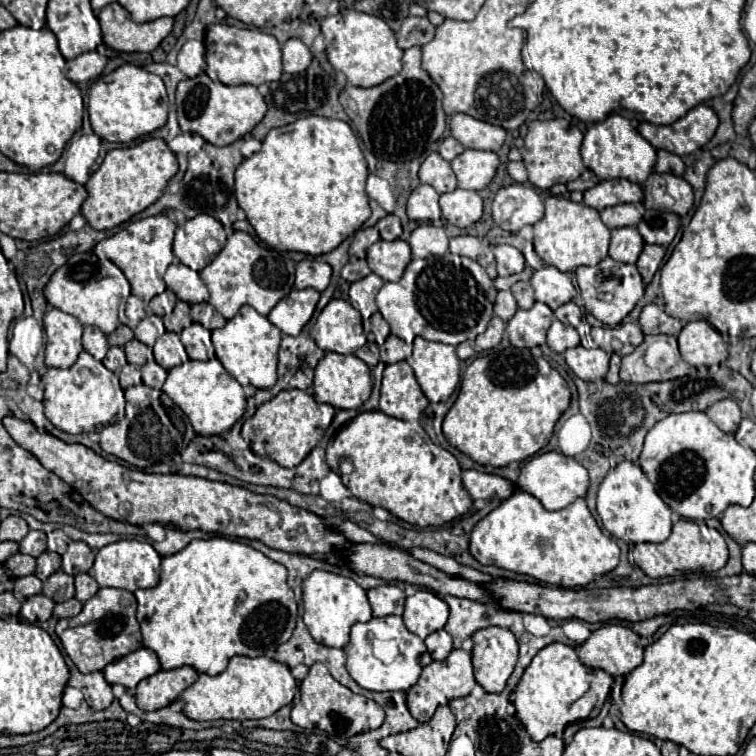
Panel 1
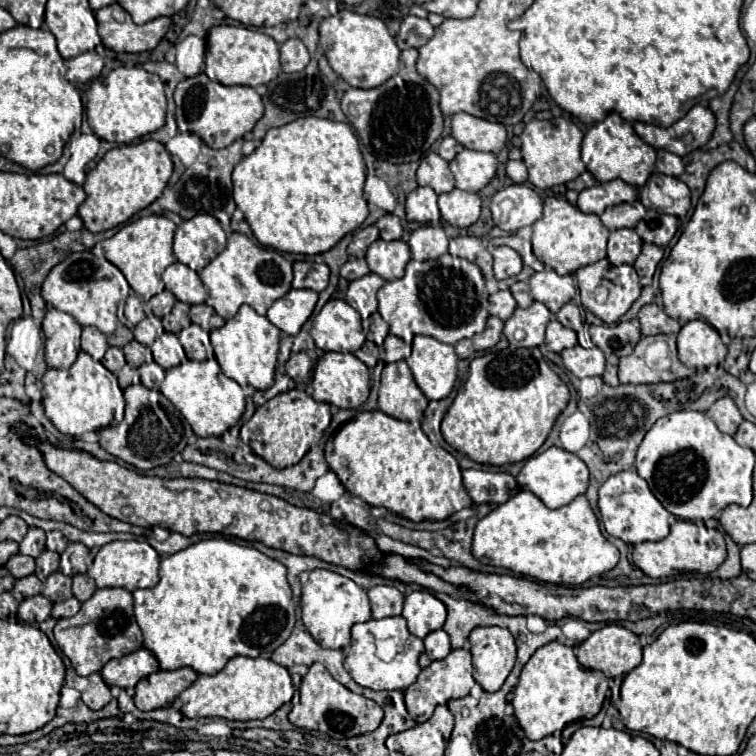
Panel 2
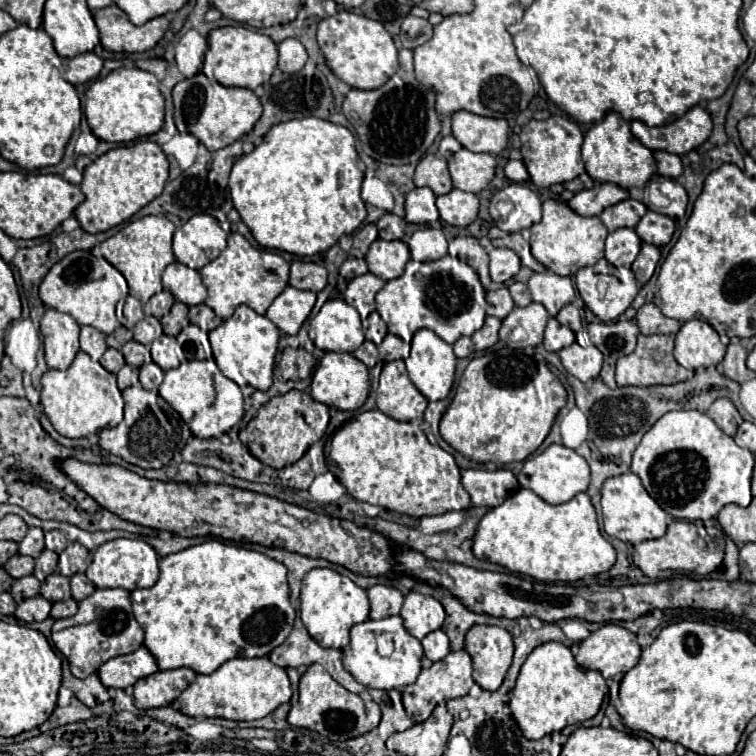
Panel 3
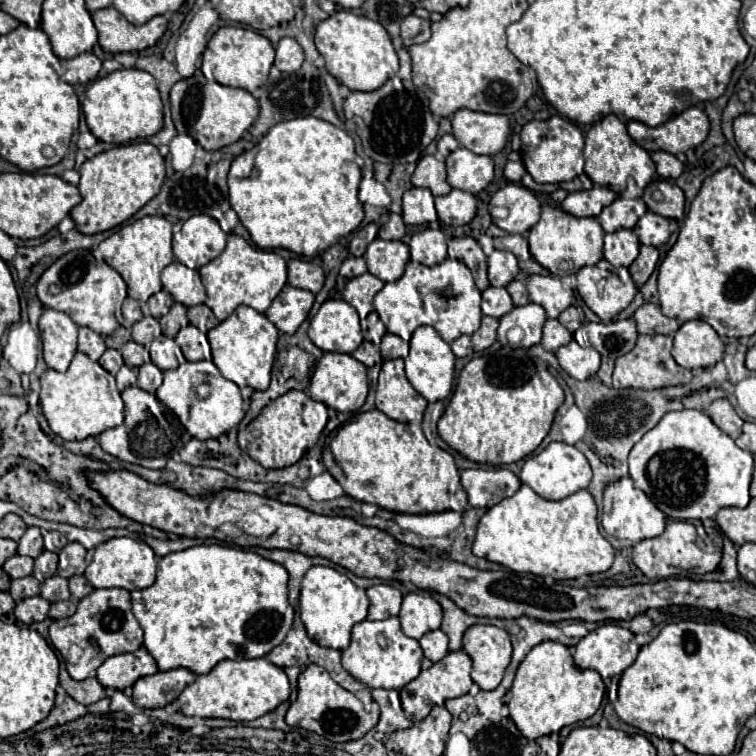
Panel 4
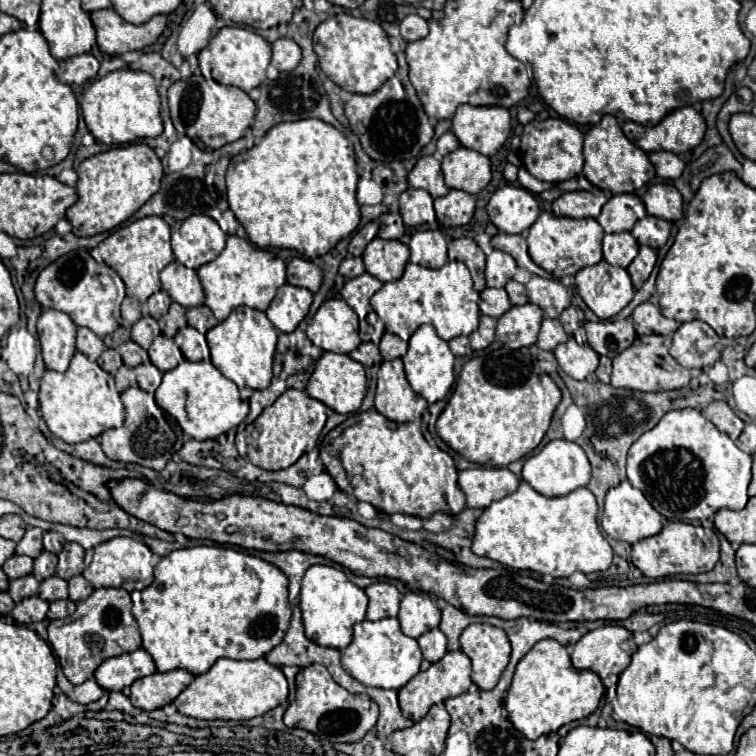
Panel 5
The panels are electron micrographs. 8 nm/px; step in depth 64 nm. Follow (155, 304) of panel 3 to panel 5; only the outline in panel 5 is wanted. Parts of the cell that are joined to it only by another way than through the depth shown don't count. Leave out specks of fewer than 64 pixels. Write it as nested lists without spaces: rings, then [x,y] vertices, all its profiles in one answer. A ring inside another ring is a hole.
[[[163,290],[156,292],[147,300],[150,316],[155,320],[159,320],[167,314],[171,302],[172,300],[166,292]]]

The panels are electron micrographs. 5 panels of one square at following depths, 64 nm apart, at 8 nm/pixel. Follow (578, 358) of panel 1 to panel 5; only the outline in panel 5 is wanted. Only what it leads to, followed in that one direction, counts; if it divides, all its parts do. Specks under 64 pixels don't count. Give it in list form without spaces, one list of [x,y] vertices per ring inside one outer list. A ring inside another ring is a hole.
[[[572,336],[568,338],[566,344],[556,346],[554,356],[560,368],[574,380],[584,380],[598,368],[598,354],[588,344],[578,346],[578,342]]]

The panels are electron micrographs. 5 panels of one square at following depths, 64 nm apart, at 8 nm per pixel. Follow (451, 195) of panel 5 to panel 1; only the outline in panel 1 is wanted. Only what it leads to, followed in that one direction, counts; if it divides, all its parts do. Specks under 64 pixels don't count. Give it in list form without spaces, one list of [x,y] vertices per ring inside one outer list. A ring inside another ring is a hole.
[[[456,188],[454,192],[442,194],[440,208],[442,216],[458,228],[468,228],[482,218],[482,198],[474,190]]]

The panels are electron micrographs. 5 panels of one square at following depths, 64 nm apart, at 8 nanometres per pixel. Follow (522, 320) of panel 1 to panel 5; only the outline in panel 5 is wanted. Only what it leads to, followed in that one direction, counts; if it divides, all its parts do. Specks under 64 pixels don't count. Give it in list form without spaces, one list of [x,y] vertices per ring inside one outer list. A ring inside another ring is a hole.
[[[536,304],[512,306],[506,314],[498,318],[496,336],[504,346],[512,350],[532,346],[538,340],[542,320],[544,312]]]

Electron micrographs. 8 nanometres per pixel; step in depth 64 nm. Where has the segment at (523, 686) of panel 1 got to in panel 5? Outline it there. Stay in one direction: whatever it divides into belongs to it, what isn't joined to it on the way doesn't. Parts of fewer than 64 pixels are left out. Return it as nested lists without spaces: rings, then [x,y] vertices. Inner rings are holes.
[[[540,640],[516,666],[514,680],[512,680],[512,684],[508,688],[508,696],[506,696],[506,710],[508,710],[510,722],[516,726],[516,730],[520,730],[526,738],[536,740],[542,734],[556,732],[564,724],[590,716],[598,708],[602,696],[604,696],[604,684],[592,670],[574,668],[570,662],[568,650],[560,642]]]

